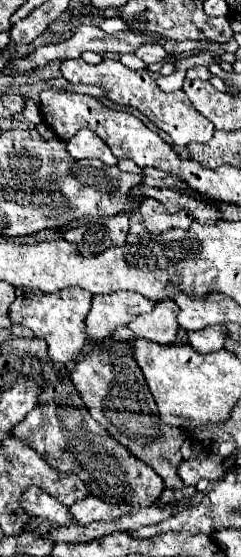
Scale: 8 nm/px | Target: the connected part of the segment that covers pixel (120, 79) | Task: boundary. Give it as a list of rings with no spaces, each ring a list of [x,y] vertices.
[[[66,59],[62,61],[62,75],[66,81],[70,83],[86,83],[86,85],[98,85],[106,91],[106,97],[122,107],[132,107],[136,111],[140,111],[142,115],[146,115],[158,129],[166,131],[166,135],[170,135],[170,139],[174,141],[174,145],[182,145],[186,147],[192,141],[198,143],[208,143],[214,135],[214,125],[202,117],[194,105],[190,103],[188,95],[184,91],[174,91],[174,93],[164,93],[156,81],[150,77],[150,73],[146,69],[142,71],[132,71],[128,67],[124,67],[120,61],[116,59],[104,59],[98,65],[90,65],[86,61],[78,59]]]

